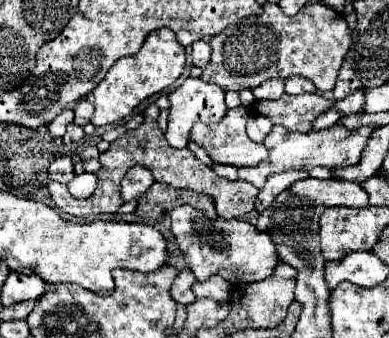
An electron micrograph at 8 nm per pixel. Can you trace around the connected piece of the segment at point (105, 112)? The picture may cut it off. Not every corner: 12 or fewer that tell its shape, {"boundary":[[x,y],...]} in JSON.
{"boundary":[[166,27],[116,61],[92,91],[98,127],[182,75],[186,51]]}

